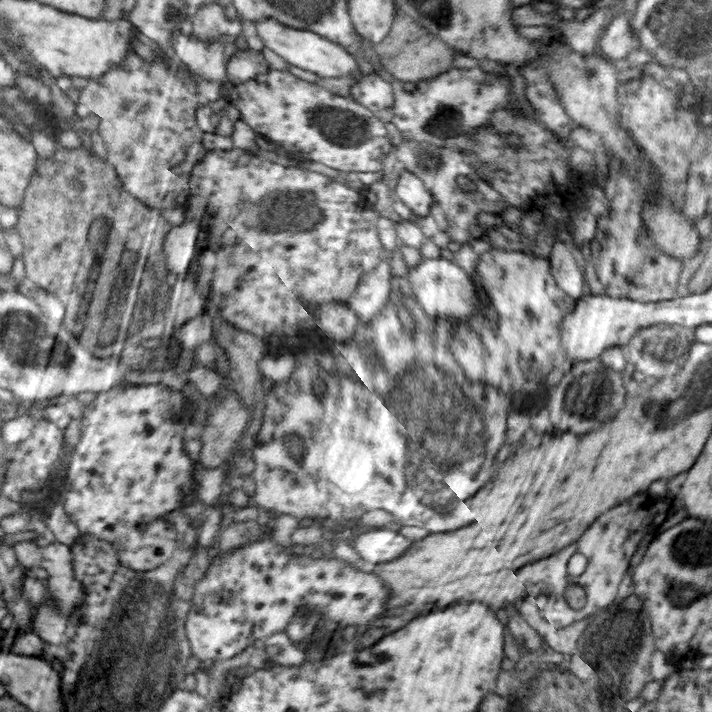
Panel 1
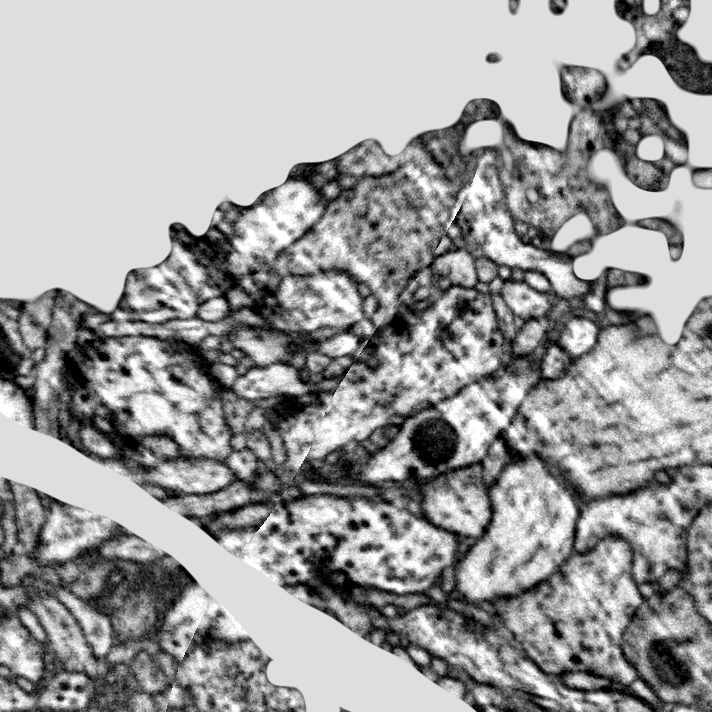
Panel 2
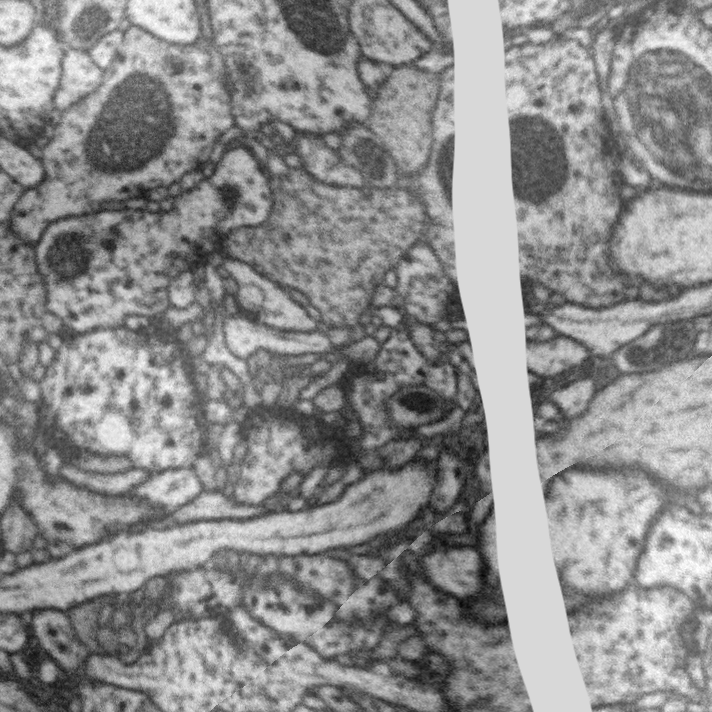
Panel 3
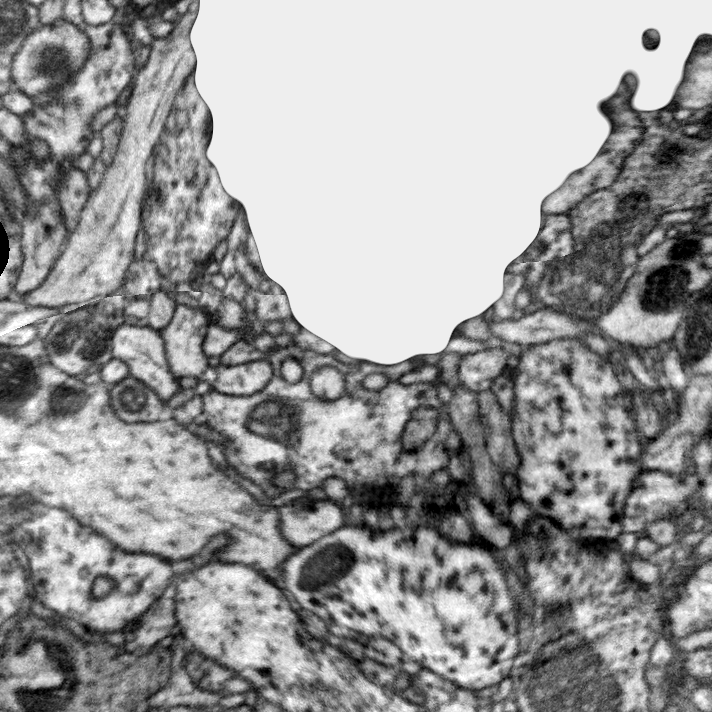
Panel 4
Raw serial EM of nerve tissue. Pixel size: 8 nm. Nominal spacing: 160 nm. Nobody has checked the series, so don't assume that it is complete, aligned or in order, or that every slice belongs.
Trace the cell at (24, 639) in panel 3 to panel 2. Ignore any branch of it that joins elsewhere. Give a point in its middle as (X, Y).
(13, 646)

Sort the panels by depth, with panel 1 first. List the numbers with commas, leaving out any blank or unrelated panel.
1, 4, 2, 3

